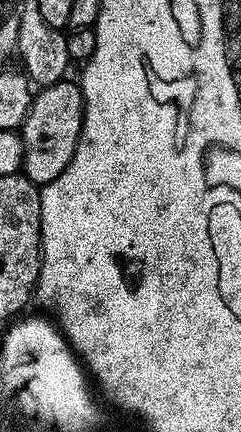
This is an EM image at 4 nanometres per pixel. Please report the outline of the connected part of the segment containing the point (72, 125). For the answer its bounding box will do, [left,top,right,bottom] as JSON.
[21,77,83,185]

